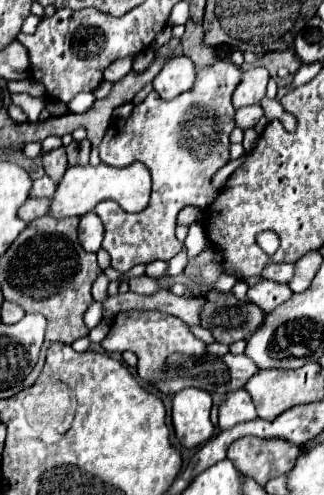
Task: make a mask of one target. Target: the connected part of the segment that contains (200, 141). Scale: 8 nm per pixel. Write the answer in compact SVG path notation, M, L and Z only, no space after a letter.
M218 60L216 64L206 66L198 72L192 90L188 90L188 92L184 92L178 98L168 100L168 102L162 100L152 90L144 102L134 106L130 118L126 118L114 126L110 124L102 144L98 146L100 160L104 164L116 166L116 168L124 168L124 166L130 166L134 162L142 162L150 170L150 176L152 176L152 194L150 194L150 204L146 206L146 210L142 210L138 214L124 212L116 202L100 202L94 208L94 212L100 218L94 212L84 214L80 218L78 242L82 244L82 248L86 252L98 252L102 246L112 256L112 268L118 272L126 272L136 264L148 264L152 260L168 262L180 250L184 250L184 242L180 242L174 236L176 216L184 206L196 206L196 208L204 210L218 196L218 190L212 186L212 176L222 166L226 166L230 162L230 134L236 128L236 122L234 122L236 110L234 110L230 98L232 98L234 88L238 86L240 78L242 78L242 72L238 66L234 66L230 60Z

